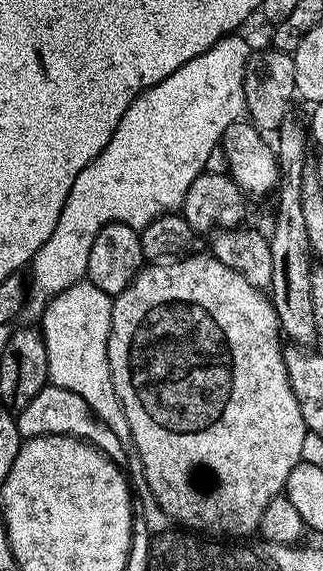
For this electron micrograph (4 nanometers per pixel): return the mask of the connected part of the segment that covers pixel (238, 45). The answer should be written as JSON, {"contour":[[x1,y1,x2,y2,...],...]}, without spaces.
{"contour":[[234,32,221,38,207,52,195,56,195,60,187,60,171,76,159,80,151,88,147,88,133,101,131,108,123,112,123,120,115,128,107,148,99,152,75,176,75,184,71,184,71,192,67,196,67,204,63,204,63,212,59,212,59,224,55,224,55,232,47,236,47,244,39,248,33,257,31,271,27,278,27,297,24,313,30,314,33,320,40,319,45,313,45,305,50,298,59,296,71,284,82,281,87,272,87,256,91,256,91,244,95,244,95,236,112,222,122,222,134,228,151,224,164,214,180,211,183,200,187,196,187,188,200,174,206,173,209,157,220,147,221,137,231,124,242,121,246,117,245,97,243,96,243,72,247,68,247,60,251,53,251,45,240,33]]}

